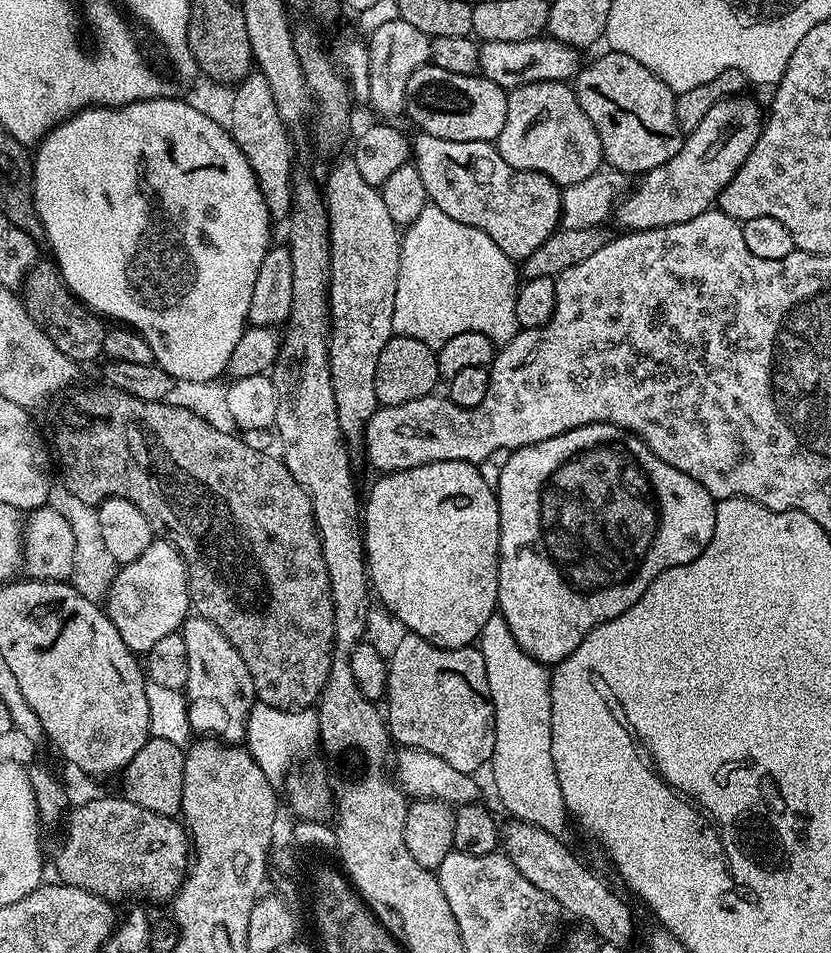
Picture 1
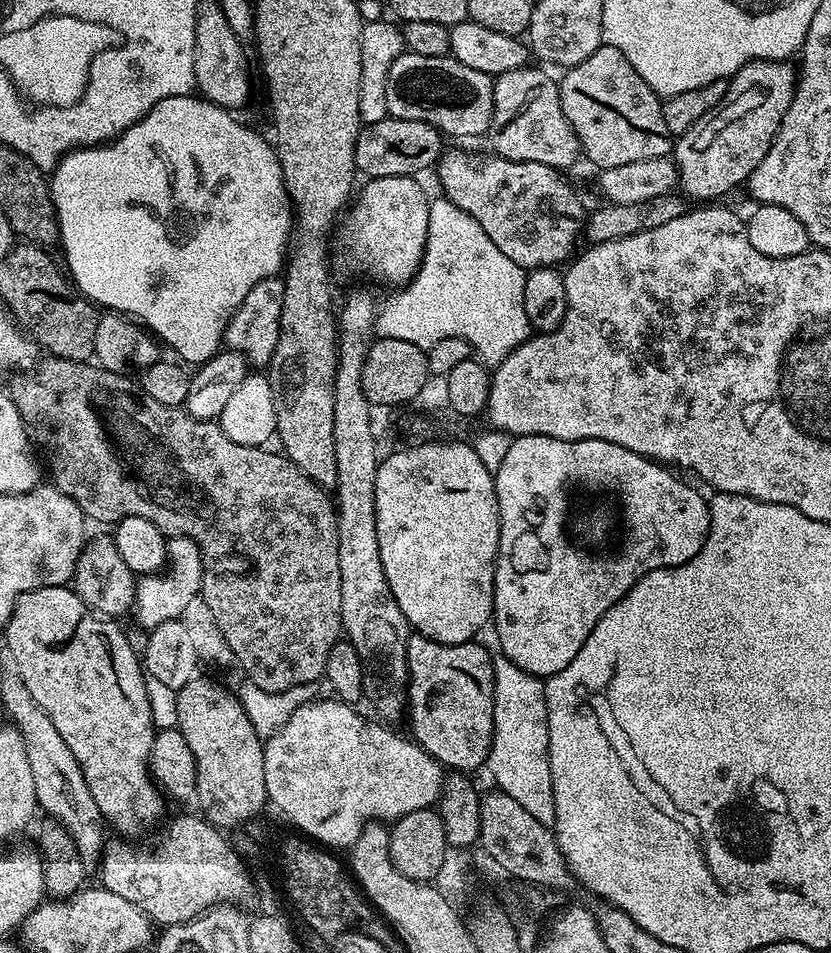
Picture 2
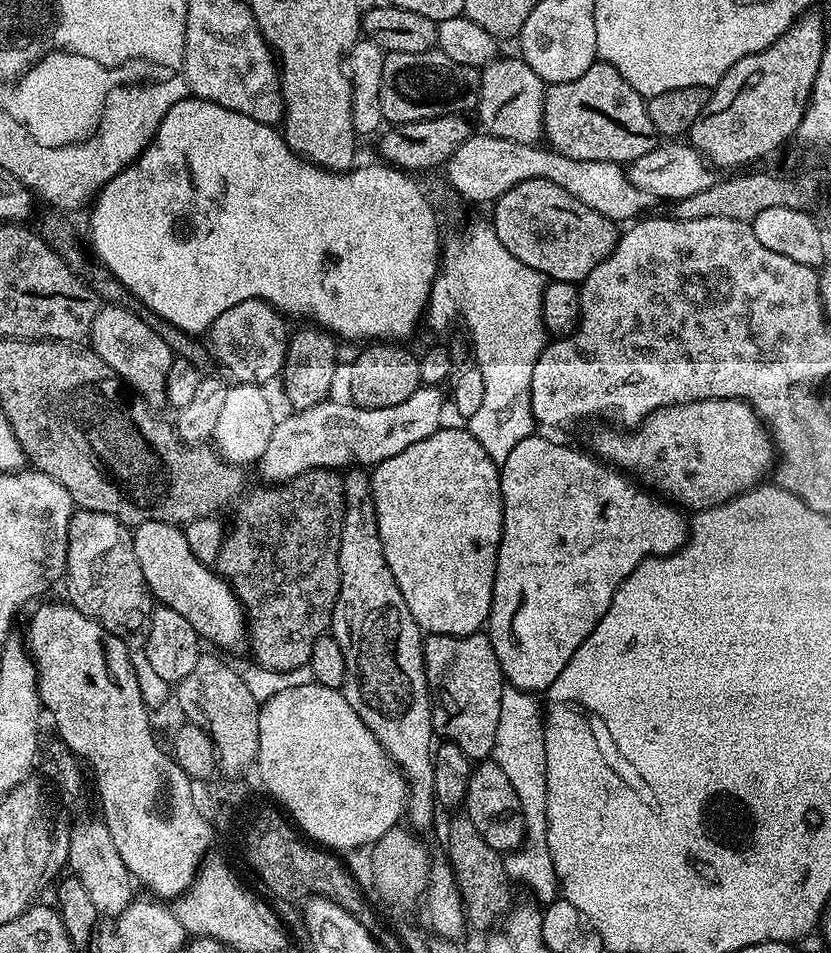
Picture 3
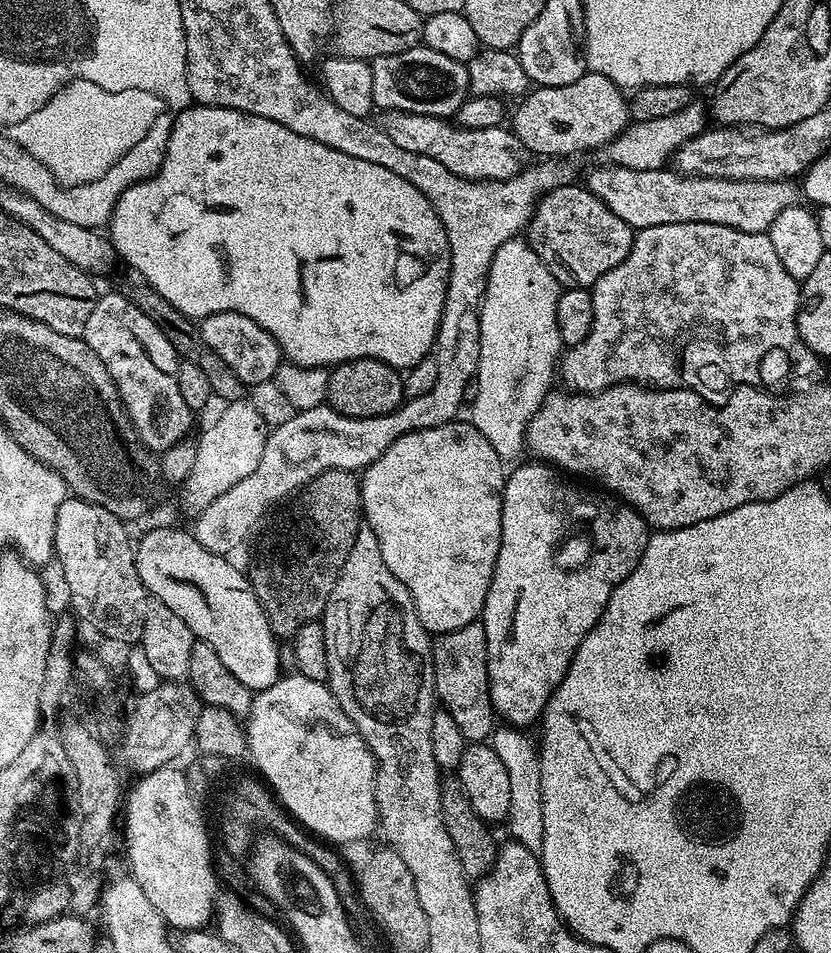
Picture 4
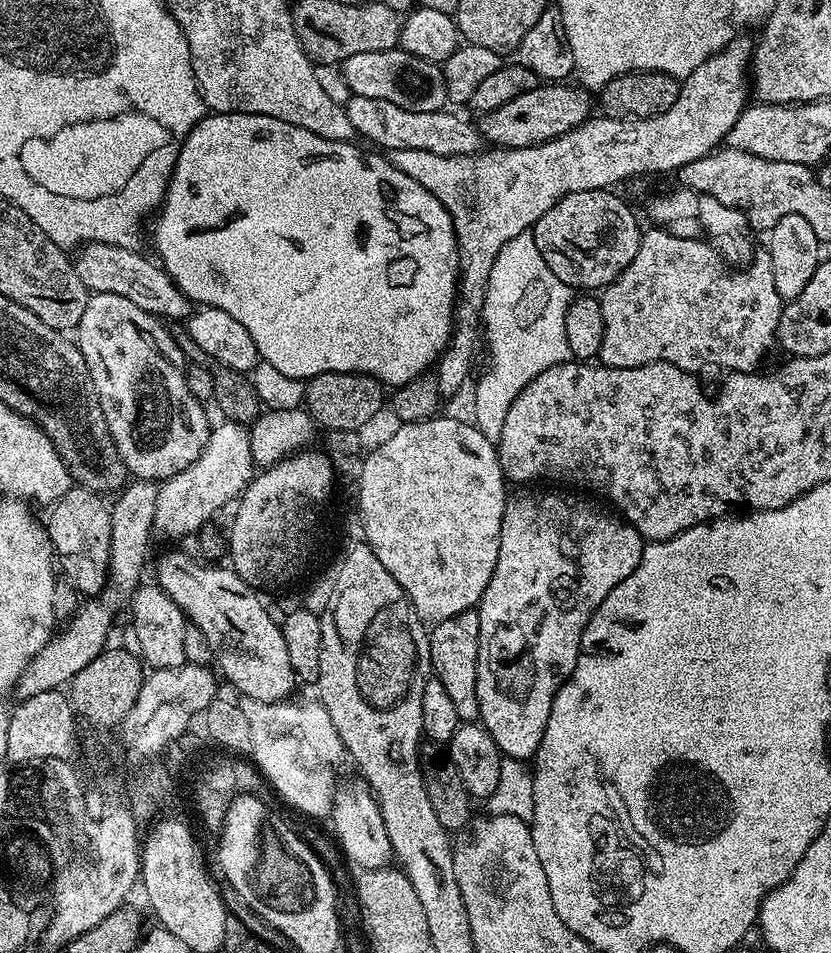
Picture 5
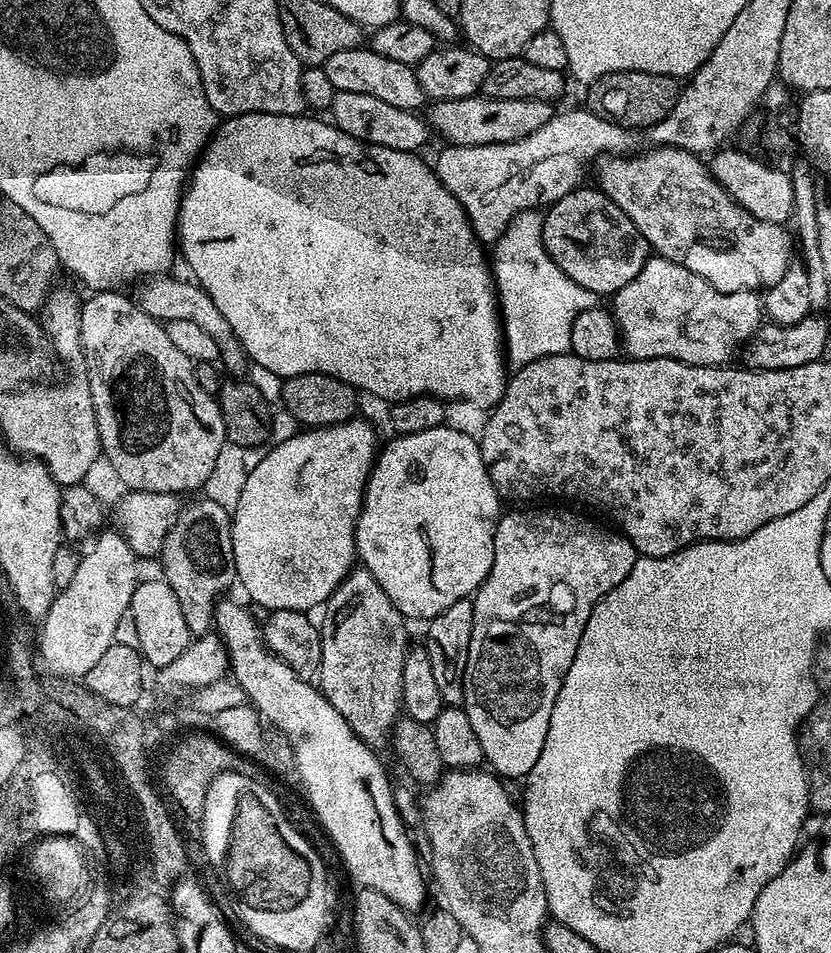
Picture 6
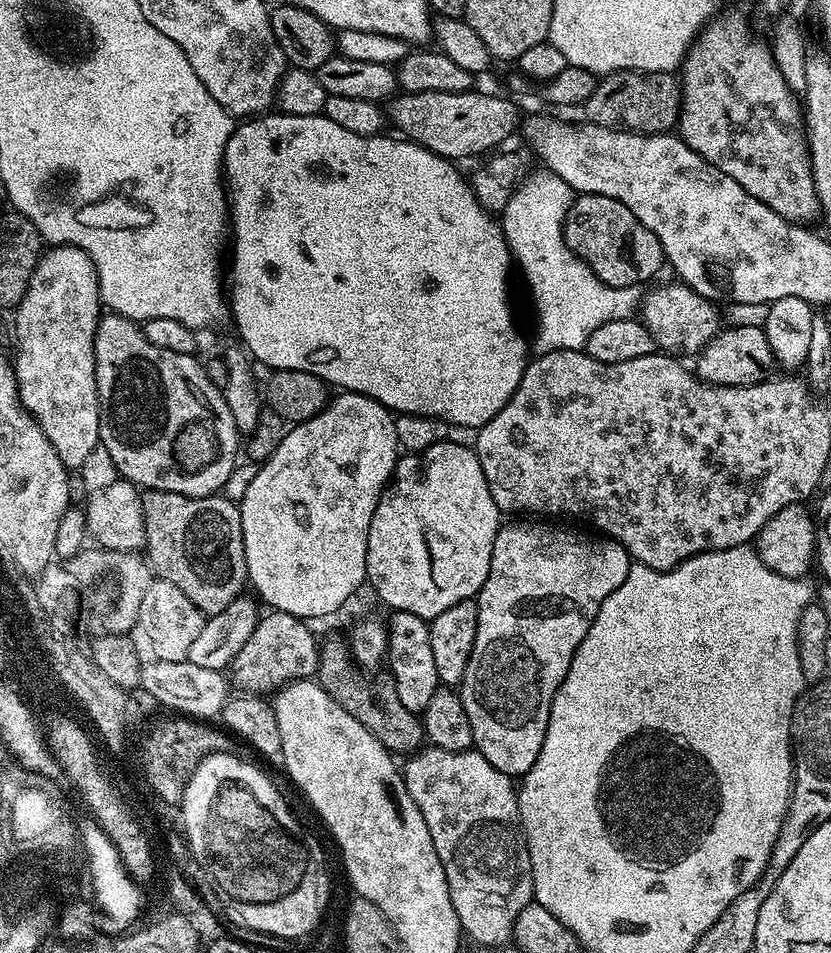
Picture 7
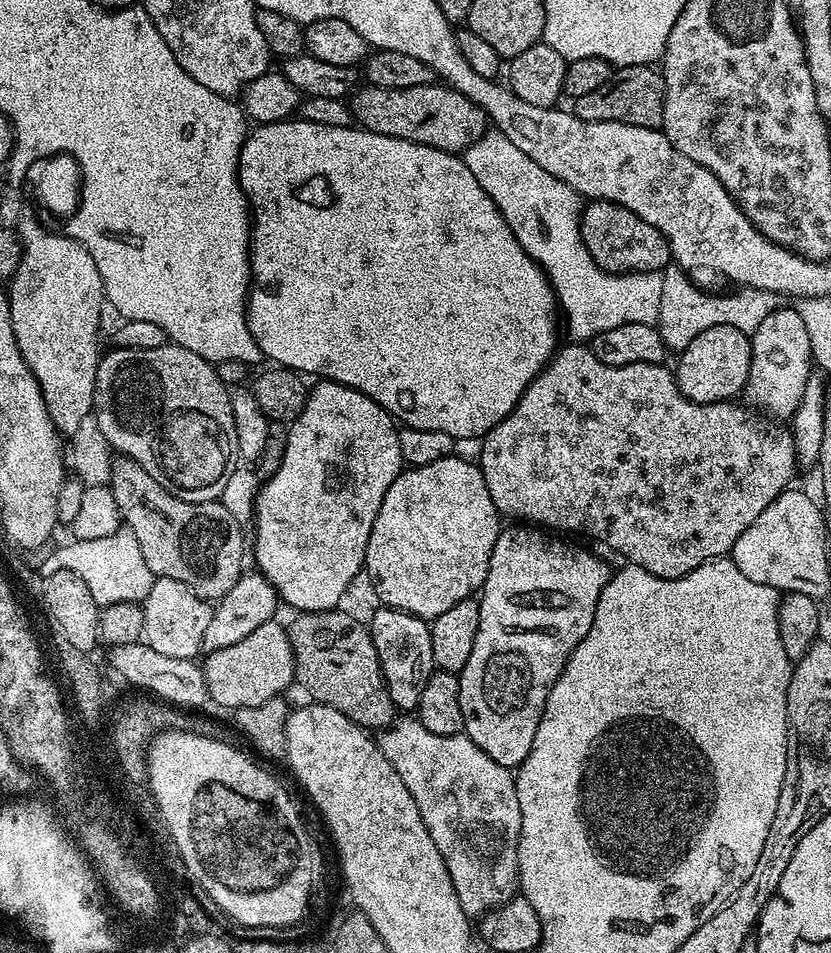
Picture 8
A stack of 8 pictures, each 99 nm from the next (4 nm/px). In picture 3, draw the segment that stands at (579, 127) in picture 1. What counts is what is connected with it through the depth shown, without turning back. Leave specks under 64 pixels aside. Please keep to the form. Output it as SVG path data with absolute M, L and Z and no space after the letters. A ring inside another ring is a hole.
M515 55L492 60L479 69L480 101L475 111L480 112L479 126L485 133L510 142L536 144L544 135L545 82L530 70L525 60Z

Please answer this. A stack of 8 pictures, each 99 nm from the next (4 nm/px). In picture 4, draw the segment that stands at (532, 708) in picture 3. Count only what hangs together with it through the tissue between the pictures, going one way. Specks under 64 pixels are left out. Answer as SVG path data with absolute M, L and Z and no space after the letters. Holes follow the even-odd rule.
M500 726L493 731L490 743L494 754L502 758L506 775L510 777L510 810L506 827L513 841L526 850L539 853L542 846L542 774L540 773L540 754L537 745L521 729Z

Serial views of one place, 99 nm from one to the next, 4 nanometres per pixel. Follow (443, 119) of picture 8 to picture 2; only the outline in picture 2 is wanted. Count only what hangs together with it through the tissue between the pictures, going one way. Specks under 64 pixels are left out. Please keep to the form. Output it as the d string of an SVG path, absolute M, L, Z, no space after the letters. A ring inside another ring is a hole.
M601 43L600 48L594 50L594 54L590 54L590 58L586 58L586 62L578 62L578 66L567 69L561 76L564 77L559 77L558 83L560 85L562 114L566 114L566 122L570 122L574 134L580 140L580 146L586 160L588 156L590 163L597 164L597 169L603 170L610 166L626 166L626 162L642 162L646 158L668 156L673 151L674 137L670 130L666 130L666 118L662 118L661 97L657 96L654 90L650 90L650 86L646 86L646 82L642 82L642 78L638 78L638 70L634 70L634 66L630 66L630 62L626 62L626 54L622 54L622 50L614 50L614 46Z

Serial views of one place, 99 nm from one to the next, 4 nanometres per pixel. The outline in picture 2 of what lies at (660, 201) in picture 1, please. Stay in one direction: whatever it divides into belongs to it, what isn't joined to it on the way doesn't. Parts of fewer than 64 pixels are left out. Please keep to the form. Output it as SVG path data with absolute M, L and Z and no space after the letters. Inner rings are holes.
M751 60L728 80L722 102L714 106L674 144L674 163L678 188L689 201L710 202L732 192L750 178L752 171L766 158L780 129L786 110L796 93L798 72L788 60Z

